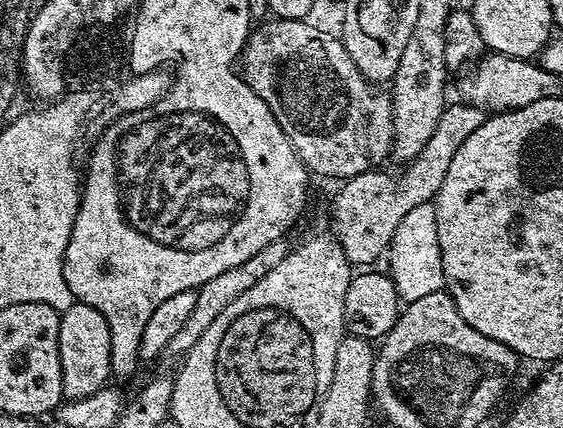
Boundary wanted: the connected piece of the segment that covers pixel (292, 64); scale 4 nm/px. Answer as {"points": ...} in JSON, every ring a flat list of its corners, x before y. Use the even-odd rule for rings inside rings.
{"points":[[271,18,271,23,262,23,253,28,246,38,240,56,240,74,246,84,254,90,256,97,272,109,272,117,284,129,284,137,300,157,307,172,327,175,330,179,345,181,371,169,378,169,387,158,391,158,390,146,394,140,392,125,392,99,385,90,375,89,356,69,348,49,344,49,341,38,312,29,305,19,284,20]]}

